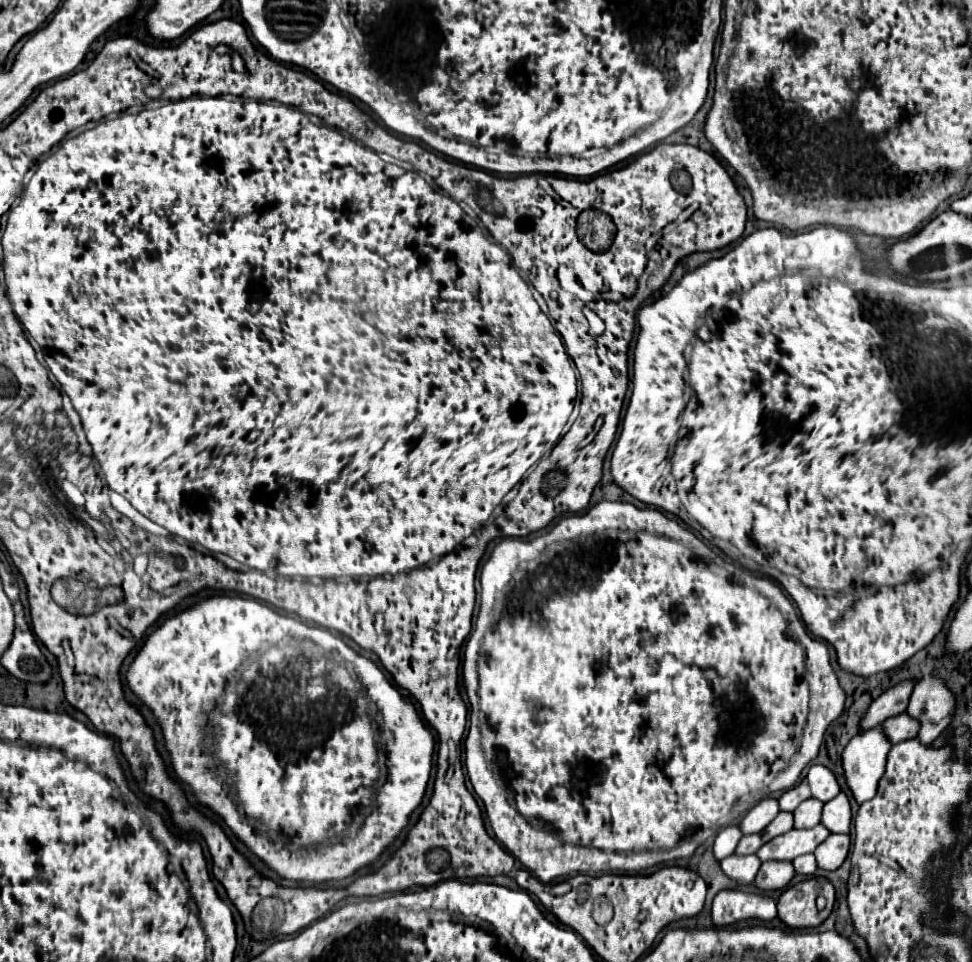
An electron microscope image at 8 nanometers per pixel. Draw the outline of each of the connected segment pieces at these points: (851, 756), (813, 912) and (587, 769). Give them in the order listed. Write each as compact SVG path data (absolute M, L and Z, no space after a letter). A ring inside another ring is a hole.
M875 727L855 735L841 753L847 787L859 805L875 797L889 749L891 743L881 733L881 727Z
M811 877L783 891L783 895L777 901L779 919L789 929L817 927L829 917L833 901L835 901L833 885L825 877ZM817 895L823 895L827 901L823 911L819 911L815 905Z
M603 500L599 501L599 505L590 507L583 515L556 518L545 529L530 533L526 537L503 537L490 541L489 559L481 567L481 611L477 615L475 629L471 631L469 641L465 645L461 685L467 691L471 705L471 727L465 739L465 767L475 795L485 805L485 815L499 843L543 883L573 873L639 873L665 861L691 857L693 851L707 839L697 837L697 833L713 837L719 833L719 829L727 825L737 825L741 817L761 799L769 797L779 789L791 789L799 781L803 767L817 757L825 729L841 715L847 699L831 667L827 645L809 635L798 613L795 612L797 610L793 609L791 600L781 593L781 588L775 585L771 578L763 575L757 577L743 567L737 567L729 561L725 563L691 531L677 521L669 519L661 511L650 507L637 509L631 503ZM518 583L523 583L523 605L521 609L511 611L507 603L510 593ZM739 711L745 713L741 737Z

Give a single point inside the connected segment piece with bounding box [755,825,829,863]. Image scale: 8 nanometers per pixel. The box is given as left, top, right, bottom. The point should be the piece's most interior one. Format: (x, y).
(797, 842)

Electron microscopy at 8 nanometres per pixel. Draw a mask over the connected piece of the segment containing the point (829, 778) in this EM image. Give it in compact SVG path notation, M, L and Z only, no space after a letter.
M811 765L809 773L807 773L807 781L809 781L811 797L819 799L823 803L833 799L841 791L839 785L837 785L835 775L827 767L823 767L823 765Z

